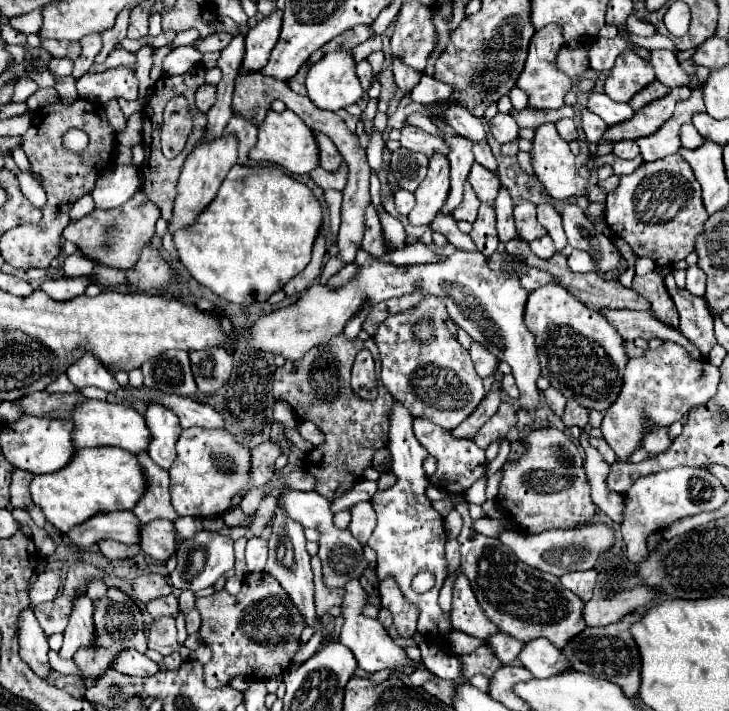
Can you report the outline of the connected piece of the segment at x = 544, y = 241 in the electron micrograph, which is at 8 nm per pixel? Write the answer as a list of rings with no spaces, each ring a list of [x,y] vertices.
[[[541,236],[541,238],[533,240],[529,246],[531,246],[531,250],[533,250],[539,258],[551,258],[551,256],[555,254],[555,246],[553,246],[553,242],[551,242],[549,236]]]

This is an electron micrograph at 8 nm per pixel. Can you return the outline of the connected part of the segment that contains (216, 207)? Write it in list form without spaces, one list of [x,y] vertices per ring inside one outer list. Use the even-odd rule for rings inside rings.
[[[235,164],[223,180],[213,202],[197,216],[191,226],[177,230],[173,234],[173,242],[179,262],[201,286],[229,302],[255,304],[265,302],[273,292],[283,288],[307,266],[321,224],[321,206],[305,184],[277,168],[249,168]]]

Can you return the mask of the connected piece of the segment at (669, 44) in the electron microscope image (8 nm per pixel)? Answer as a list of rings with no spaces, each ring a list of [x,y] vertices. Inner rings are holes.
[[[658,33],[652,37],[631,36],[631,40],[647,50],[667,49],[673,52],[677,51],[674,42],[668,36]]]

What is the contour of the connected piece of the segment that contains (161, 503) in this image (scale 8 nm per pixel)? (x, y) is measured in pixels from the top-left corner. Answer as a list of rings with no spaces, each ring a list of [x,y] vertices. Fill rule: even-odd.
[[[147,452],[137,454],[139,466],[143,468],[145,480],[147,480],[147,490],[133,508],[133,514],[141,522],[151,522],[155,518],[167,518],[167,520],[177,520],[177,514],[171,506],[169,498],[169,474],[159,468],[157,464],[151,462]]]

